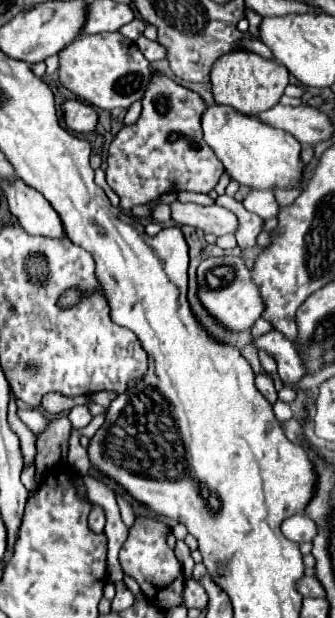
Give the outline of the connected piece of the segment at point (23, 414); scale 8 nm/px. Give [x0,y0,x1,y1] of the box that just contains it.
[17,408,49,434]

